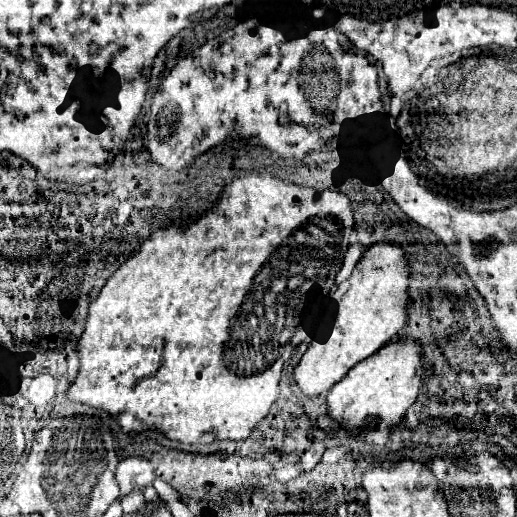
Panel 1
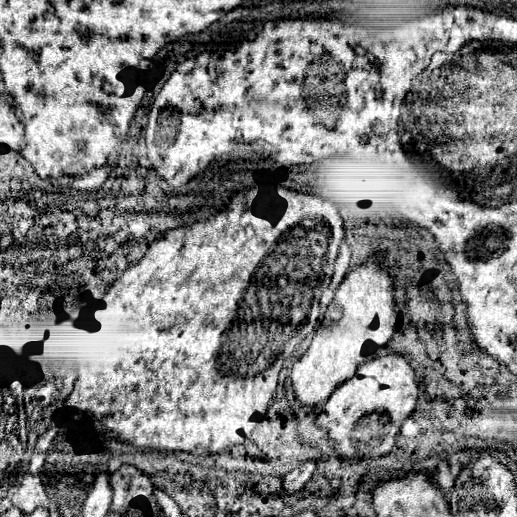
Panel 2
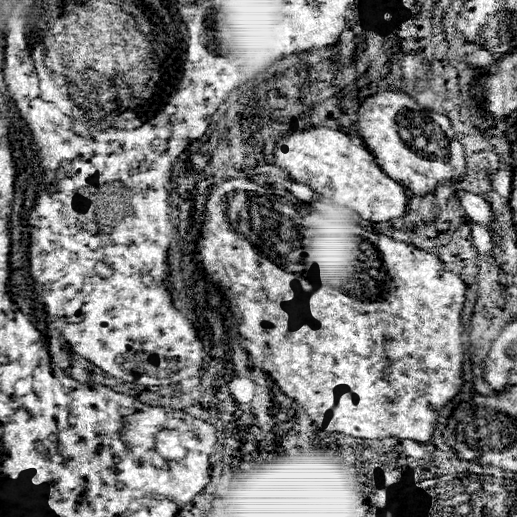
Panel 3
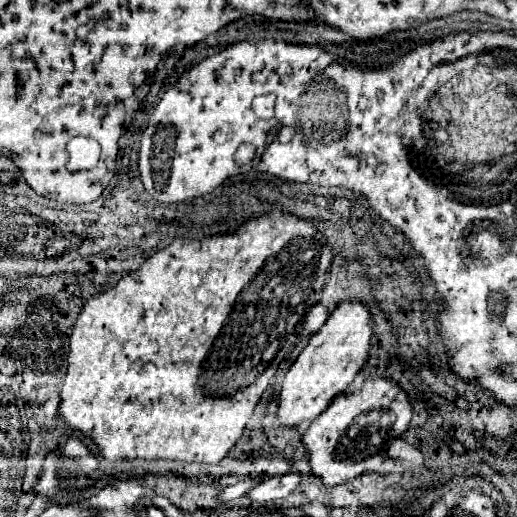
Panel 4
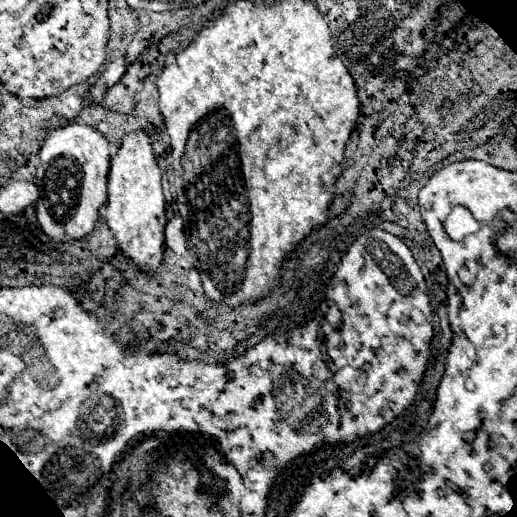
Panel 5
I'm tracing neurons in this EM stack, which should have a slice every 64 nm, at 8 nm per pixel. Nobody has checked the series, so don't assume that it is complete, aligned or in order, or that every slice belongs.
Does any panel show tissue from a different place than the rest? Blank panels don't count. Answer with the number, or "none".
none

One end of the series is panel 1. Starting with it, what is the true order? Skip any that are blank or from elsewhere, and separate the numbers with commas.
1, 2, 3, 4, 5

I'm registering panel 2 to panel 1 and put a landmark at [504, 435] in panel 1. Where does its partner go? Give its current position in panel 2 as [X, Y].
[508, 431]

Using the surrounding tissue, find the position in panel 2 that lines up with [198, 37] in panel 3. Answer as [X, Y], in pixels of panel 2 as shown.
[488, 214]

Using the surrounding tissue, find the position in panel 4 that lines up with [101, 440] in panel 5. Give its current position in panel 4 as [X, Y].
[496, 223]

